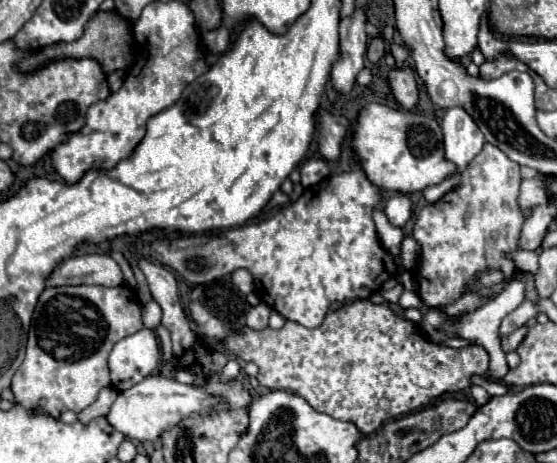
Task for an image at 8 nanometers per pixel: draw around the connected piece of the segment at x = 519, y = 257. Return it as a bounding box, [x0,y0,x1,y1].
[511,251,539,273]

